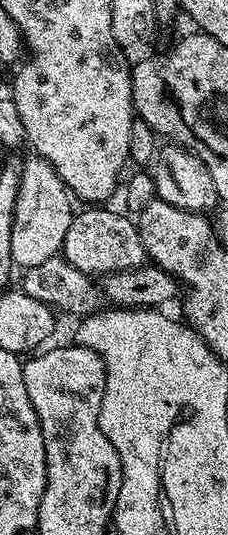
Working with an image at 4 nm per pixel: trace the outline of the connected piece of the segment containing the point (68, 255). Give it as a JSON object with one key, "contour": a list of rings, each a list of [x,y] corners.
{"contour":[[[92,205],[83,209],[86,209],[82,212],[80,210],[73,216],[73,219],[71,221],[71,225],[68,229],[68,233],[66,233],[66,237],[64,239],[64,245],[62,248],[62,255],[65,259],[70,262],[70,264],[73,265],[74,269],[80,270],[80,272],[84,273],[87,276],[95,277],[94,275],[99,275],[99,277],[104,277],[108,273],[115,273],[118,270],[128,270],[128,269],[137,269],[142,264],[145,264],[145,261],[147,260],[146,256],[146,249],[143,247],[143,241],[142,241],[142,235],[138,230],[137,224],[135,223],[135,220],[128,216],[127,214],[120,214],[112,209],[106,209],[110,207],[103,207],[100,205]]]}

